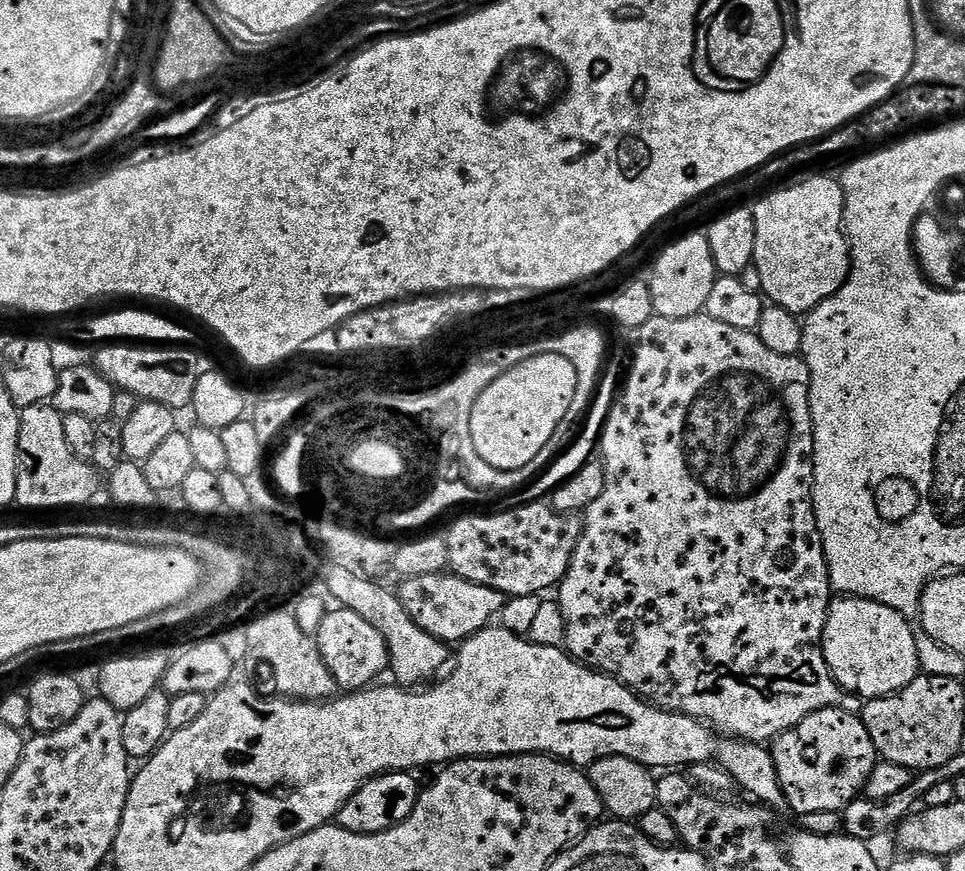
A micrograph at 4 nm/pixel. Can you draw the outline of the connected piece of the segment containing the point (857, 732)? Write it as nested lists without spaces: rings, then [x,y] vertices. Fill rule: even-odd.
[[[839,706],[827,708],[826,710],[818,710],[817,712],[812,712],[806,718],[802,718],[802,722],[798,722],[798,726],[786,730],[780,736],[777,736],[775,740],[771,741],[770,751],[772,753],[772,761],[776,767],[776,783],[778,787],[784,791],[784,797],[788,803],[788,808],[791,809],[791,811],[796,811],[800,816],[820,816],[823,812],[836,812],[836,814],[843,813],[845,806],[848,805],[850,801],[857,799],[857,797],[863,793],[864,787],[868,784],[870,774],[878,762],[876,747],[870,738],[870,734],[866,730],[863,719],[861,719],[860,716],[847,713],[846,710]]]

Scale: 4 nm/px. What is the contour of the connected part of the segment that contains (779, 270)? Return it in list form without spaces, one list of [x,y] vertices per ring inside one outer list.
[[[812,176],[801,184],[792,184],[781,192],[762,197],[754,204],[752,213],[756,223],[752,262],[762,277],[761,293],[775,307],[807,314],[847,282],[848,272],[852,268],[852,253],[848,250],[848,238],[844,234],[844,190],[840,187],[839,179]]]

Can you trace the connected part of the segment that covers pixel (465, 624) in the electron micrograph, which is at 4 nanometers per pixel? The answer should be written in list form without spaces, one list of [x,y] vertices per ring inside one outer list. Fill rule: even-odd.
[[[447,571],[404,578],[399,583],[398,597],[410,618],[434,639],[444,641],[448,646],[459,645],[489,627],[501,615],[506,601],[503,592],[490,586],[478,586]]]

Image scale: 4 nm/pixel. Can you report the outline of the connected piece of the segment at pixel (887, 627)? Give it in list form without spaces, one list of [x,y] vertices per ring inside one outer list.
[[[861,596],[833,599],[828,607],[828,617],[824,627],[824,657],[832,671],[832,677],[845,693],[853,692],[863,696],[865,701],[877,700],[883,696],[893,696],[902,691],[910,682],[921,675],[916,632],[913,625],[898,610],[882,606],[882,602],[863,600]]]

